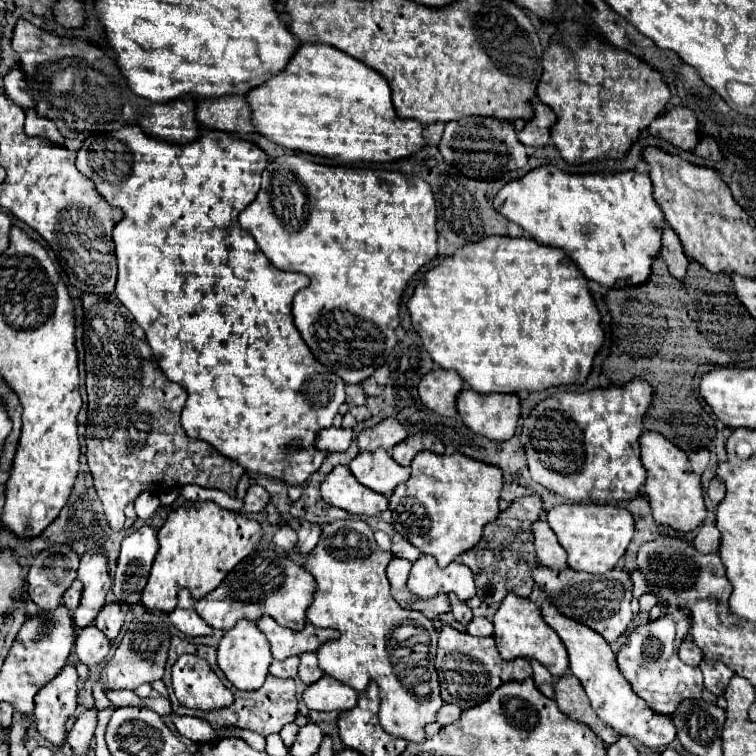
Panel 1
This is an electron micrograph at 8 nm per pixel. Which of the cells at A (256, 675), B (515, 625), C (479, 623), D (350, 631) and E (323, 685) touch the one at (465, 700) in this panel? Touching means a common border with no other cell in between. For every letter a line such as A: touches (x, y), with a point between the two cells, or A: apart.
A: apart
B: touches (501, 655)
C: touches (478, 636)
D: touches (435, 657)
E: apart

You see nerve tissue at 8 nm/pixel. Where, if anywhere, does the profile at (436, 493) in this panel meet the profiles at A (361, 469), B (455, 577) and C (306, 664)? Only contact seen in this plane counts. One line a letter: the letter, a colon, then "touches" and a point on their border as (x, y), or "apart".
A: touches (402, 483)
B: touches (436, 560)
C: apart

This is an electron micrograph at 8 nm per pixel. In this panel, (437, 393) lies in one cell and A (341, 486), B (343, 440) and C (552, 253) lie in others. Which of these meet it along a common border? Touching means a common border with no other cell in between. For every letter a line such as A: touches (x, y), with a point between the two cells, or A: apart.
A: apart
B: apart
C: touches (455, 372)

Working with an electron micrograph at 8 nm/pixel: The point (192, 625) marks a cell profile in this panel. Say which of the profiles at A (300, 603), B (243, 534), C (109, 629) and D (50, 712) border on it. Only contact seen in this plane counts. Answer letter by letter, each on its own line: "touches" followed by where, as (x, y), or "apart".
A: touches (202, 618)
B: touches (178, 596)
C: apart
D: apart

